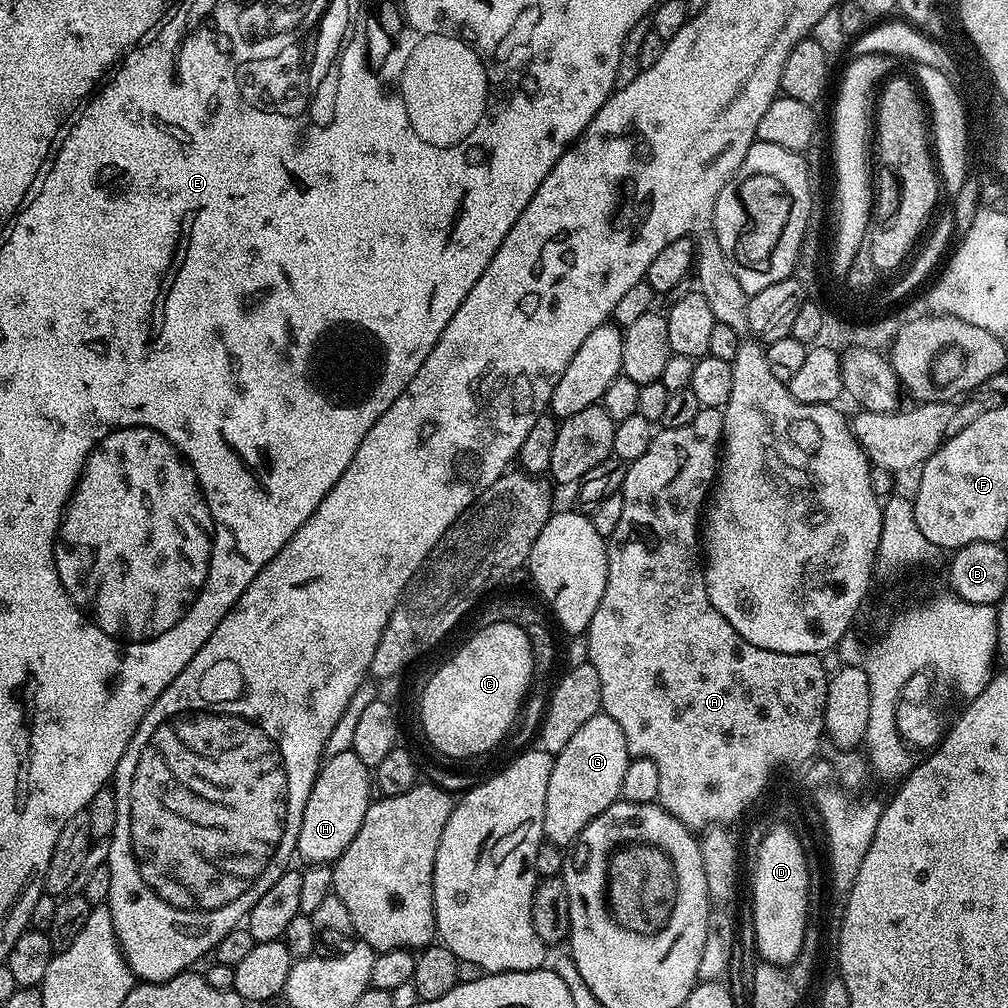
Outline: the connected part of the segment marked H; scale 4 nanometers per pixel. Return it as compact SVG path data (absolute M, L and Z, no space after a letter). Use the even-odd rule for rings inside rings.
M343 752L327 757L321 763L320 770L316 774L316 781L310 790L310 798L306 798L306 810L302 810L302 826L298 830L298 842L296 852L302 859L308 860L309 865L331 865L339 860L340 856L354 842L354 834L362 826L362 818L366 818L366 810L371 804L369 797L370 769L364 765L362 758L353 752Z

